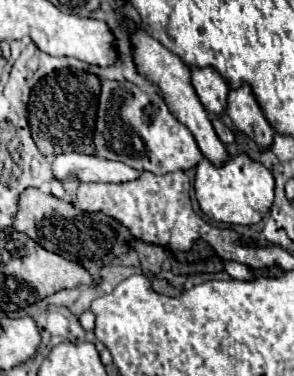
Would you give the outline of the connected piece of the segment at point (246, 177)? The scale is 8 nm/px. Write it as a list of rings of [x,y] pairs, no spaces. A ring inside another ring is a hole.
[[[245,153],[229,157],[221,167],[215,167],[205,157],[197,165],[195,195],[201,205],[201,211],[215,221],[223,221],[231,225],[259,223],[273,205],[273,197],[275,197],[273,191],[275,191],[275,179],[271,171],[263,163],[253,161]]]

